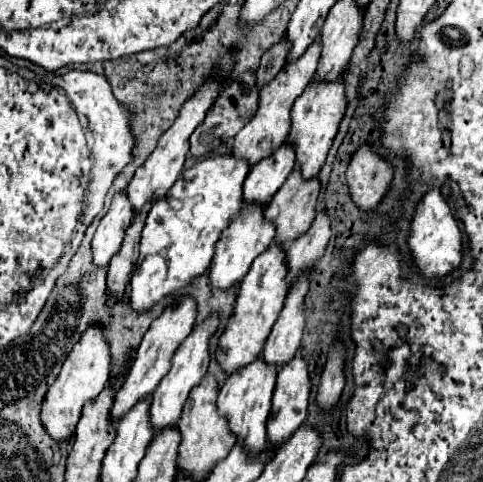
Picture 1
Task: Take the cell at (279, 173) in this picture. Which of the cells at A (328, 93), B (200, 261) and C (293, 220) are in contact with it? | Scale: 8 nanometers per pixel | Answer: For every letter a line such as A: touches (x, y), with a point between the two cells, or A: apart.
A: touches (294, 157)
B: touches (243, 184)
C: touches (280, 186)

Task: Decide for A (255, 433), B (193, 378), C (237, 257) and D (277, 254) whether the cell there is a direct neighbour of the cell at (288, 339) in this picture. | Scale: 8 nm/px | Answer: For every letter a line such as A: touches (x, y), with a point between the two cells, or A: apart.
A: touches (268, 362)
B: apart
C: apart
D: touches (276, 318)

